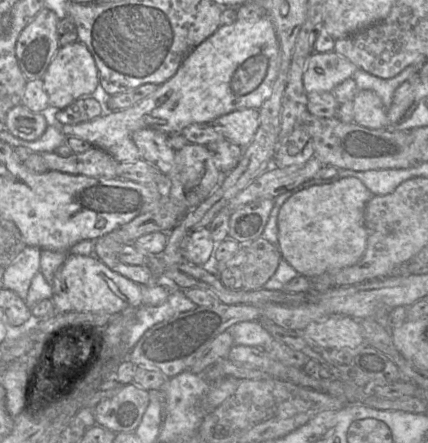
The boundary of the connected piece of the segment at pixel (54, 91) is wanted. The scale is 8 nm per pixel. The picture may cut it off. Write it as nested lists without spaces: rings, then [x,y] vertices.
[[[78,40],[71,44],[60,46],[42,77],[44,89],[49,97],[49,106],[53,110],[65,108],[73,101],[98,95],[100,92],[99,71],[88,48]]]

